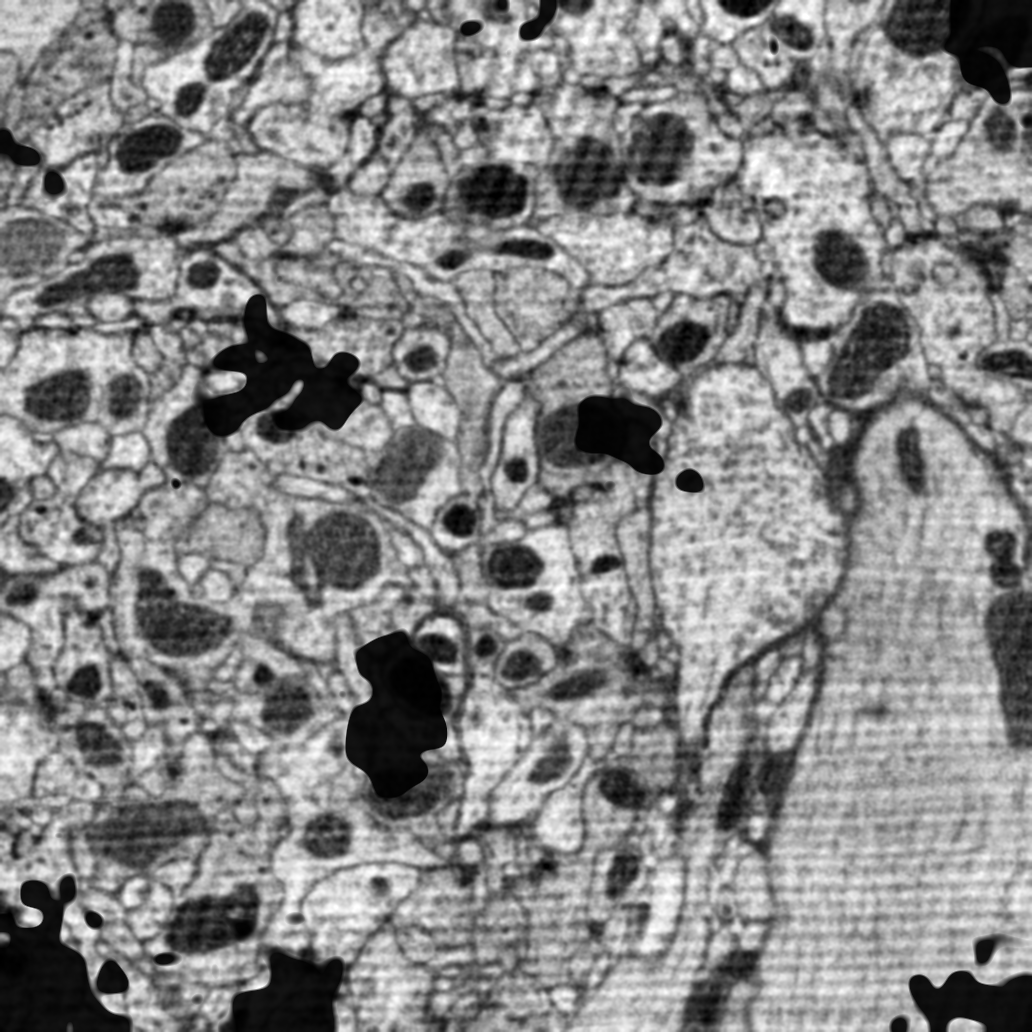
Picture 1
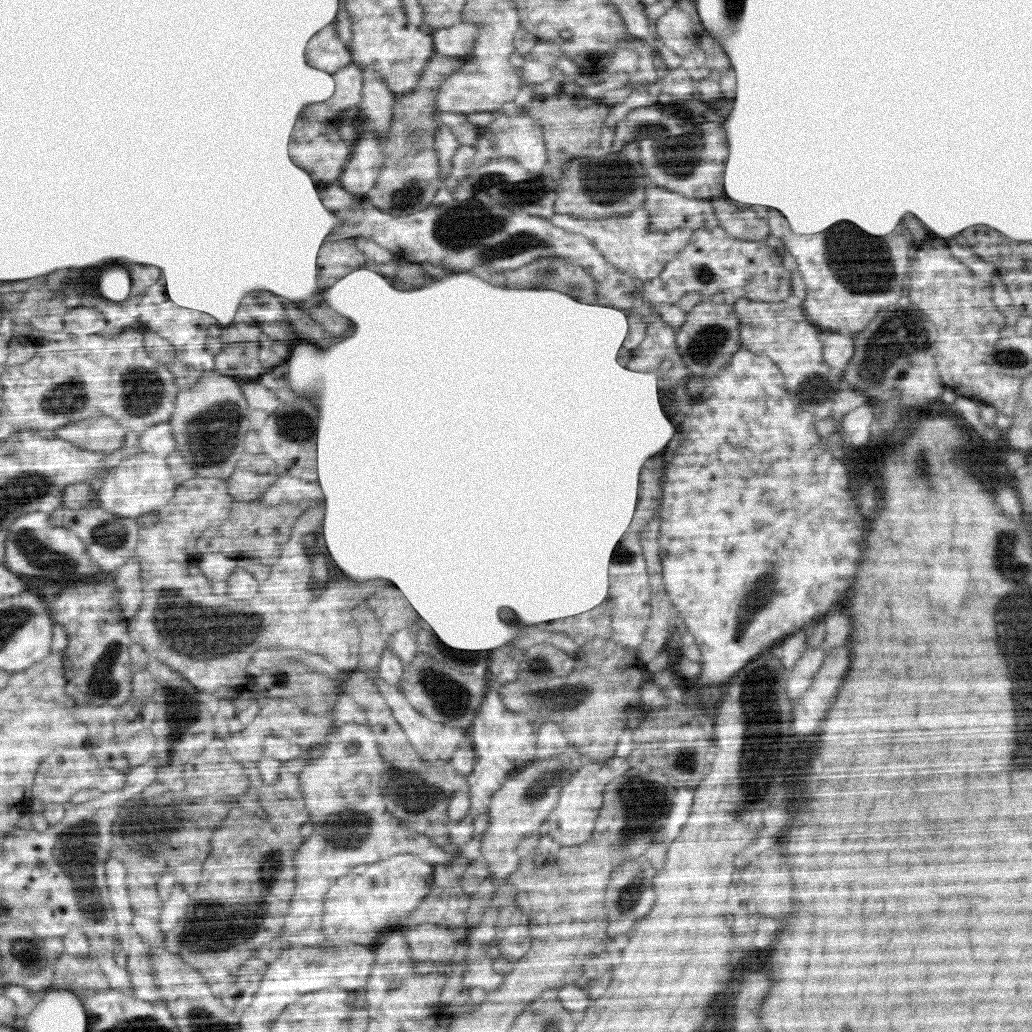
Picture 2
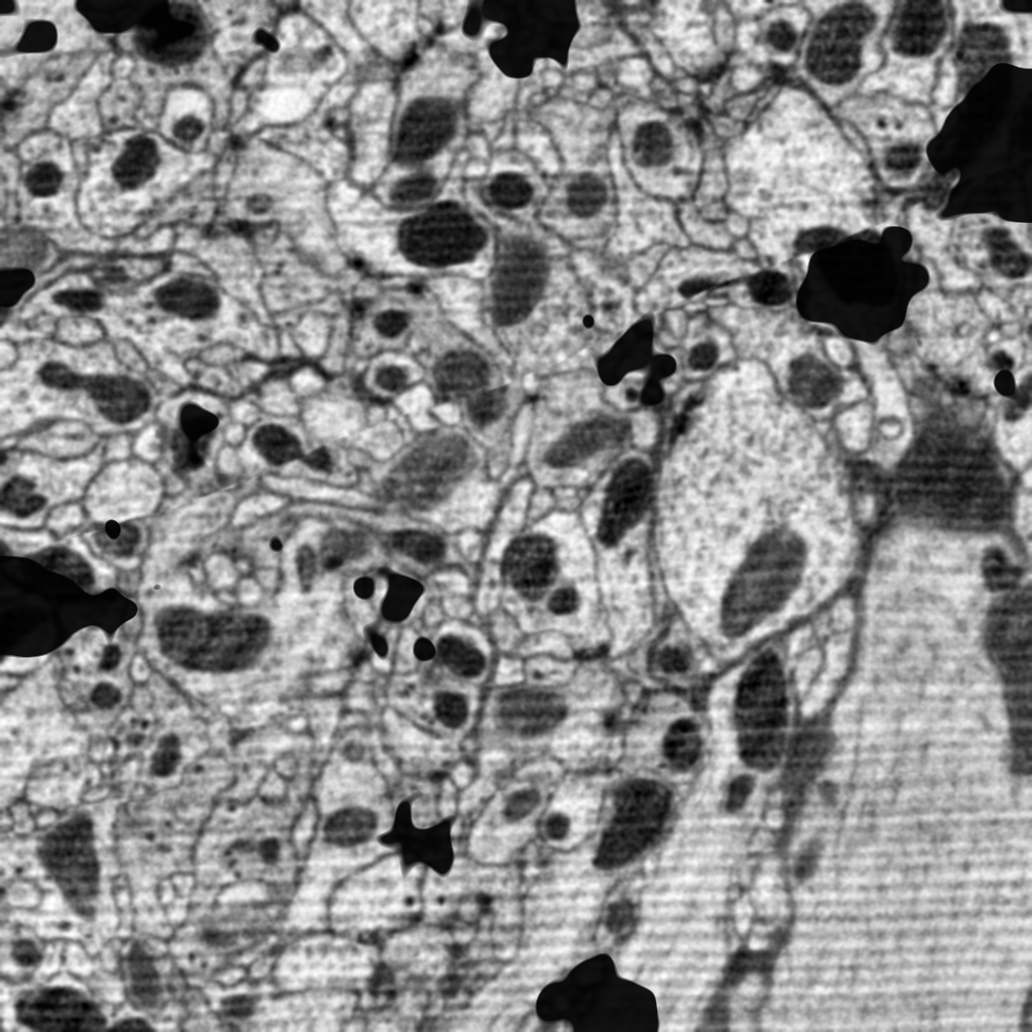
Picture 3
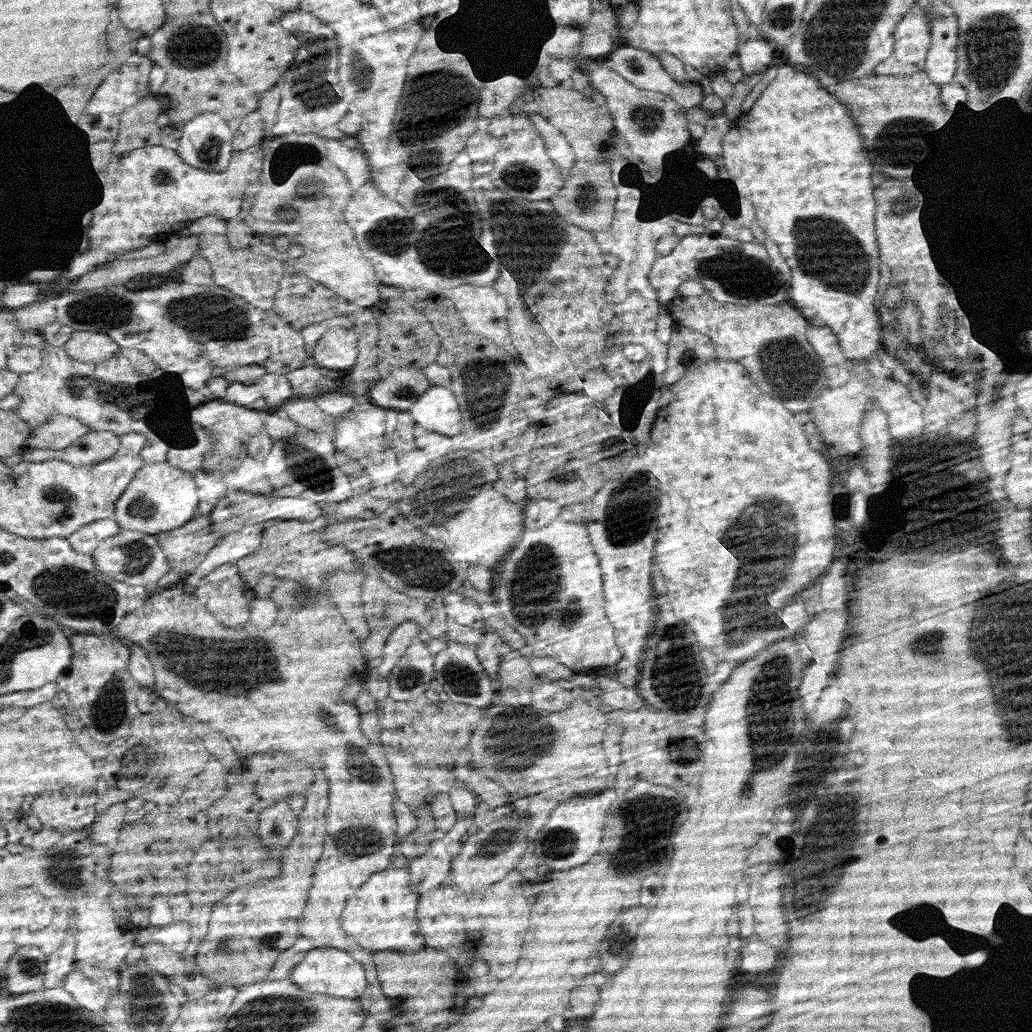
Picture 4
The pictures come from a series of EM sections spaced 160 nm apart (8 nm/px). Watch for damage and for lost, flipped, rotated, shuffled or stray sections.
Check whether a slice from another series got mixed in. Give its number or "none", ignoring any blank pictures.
none

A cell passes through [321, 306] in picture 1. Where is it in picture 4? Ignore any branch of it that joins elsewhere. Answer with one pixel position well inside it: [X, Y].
[337, 349]

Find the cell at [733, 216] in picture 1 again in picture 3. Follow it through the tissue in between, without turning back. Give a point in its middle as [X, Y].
[711, 234]

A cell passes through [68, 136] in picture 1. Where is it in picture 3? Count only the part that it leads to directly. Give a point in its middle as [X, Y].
[78, 117]

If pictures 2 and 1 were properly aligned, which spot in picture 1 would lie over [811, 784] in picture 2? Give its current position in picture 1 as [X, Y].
[796, 789]

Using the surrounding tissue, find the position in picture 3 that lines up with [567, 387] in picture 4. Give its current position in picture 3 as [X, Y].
[567, 371]

